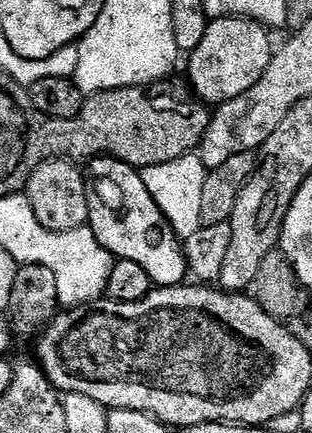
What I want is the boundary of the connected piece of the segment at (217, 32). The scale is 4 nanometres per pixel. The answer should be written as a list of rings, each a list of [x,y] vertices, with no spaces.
[[[241,16],[212,19],[205,30],[205,38],[201,38],[201,46],[197,46],[197,50],[189,53],[188,60],[191,61],[187,64],[185,76],[190,83],[192,93],[208,106],[218,106],[241,98],[241,94],[245,94],[245,90],[250,90],[251,87],[257,86],[257,82],[261,82],[261,74],[265,74],[265,70],[269,66],[273,55],[271,36],[272,33],[262,24],[258,24],[256,20],[245,20]]]

